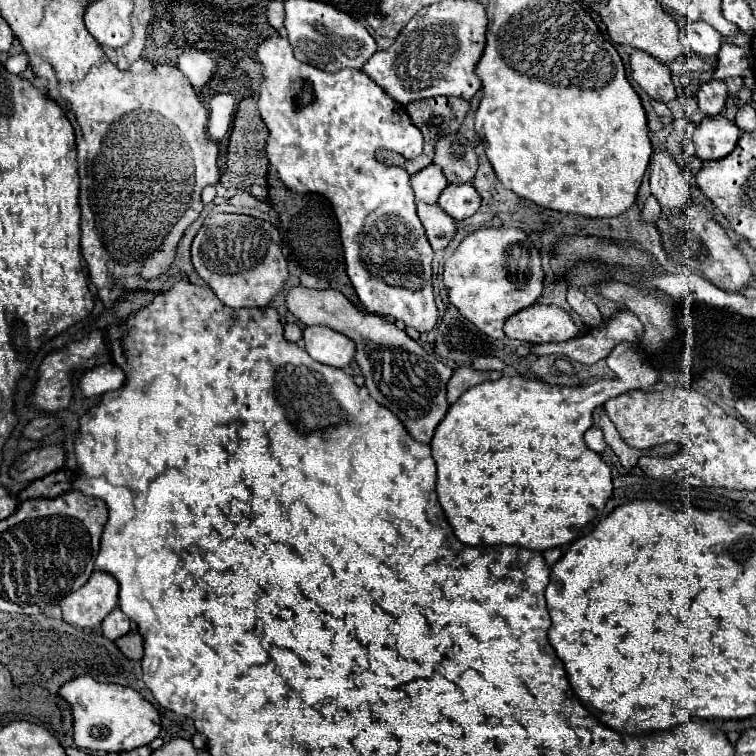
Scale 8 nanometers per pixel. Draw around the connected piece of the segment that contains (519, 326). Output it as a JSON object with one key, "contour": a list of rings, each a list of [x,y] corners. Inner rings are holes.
{"contour":[[[532,304],[522,312],[506,318],[504,332],[508,338],[542,344],[566,342],[578,334],[578,328],[564,310],[544,304]]]}

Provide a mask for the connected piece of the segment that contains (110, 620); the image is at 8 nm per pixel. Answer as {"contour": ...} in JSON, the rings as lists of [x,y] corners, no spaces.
{"contour":[[[114,608],[102,622],[102,634],[108,640],[118,640],[128,630],[130,630],[130,620],[128,620],[128,616],[124,616],[124,612],[120,608]]]}

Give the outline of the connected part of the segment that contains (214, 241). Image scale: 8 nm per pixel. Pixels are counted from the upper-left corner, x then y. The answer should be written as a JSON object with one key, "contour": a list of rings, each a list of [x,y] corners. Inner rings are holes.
{"contour":[[[214,214],[194,236],[192,264],[224,306],[264,308],[286,290],[290,278],[282,244],[282,230],[272,222],[246,214]]]}

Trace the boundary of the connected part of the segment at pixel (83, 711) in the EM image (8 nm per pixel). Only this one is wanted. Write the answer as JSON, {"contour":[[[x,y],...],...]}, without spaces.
{"contour":[[[78,676],[60,688],[60,696],[72,704],[74,746],[78,748],[126,752],[150,744],[160,732],[158,710],[130,686],[104,684],[90,676]]]}

